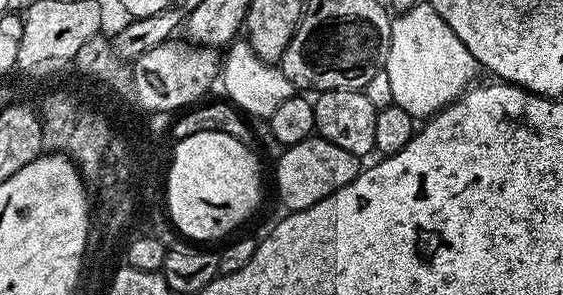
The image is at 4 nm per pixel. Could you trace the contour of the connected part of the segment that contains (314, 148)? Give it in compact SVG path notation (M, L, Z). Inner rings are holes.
M320 138L288 145L282 152L285 153L277 160L277 196L286 204L286 209L294 212L315 206L315 202L347 186L347 182L354 180L363 167L358 157Z

